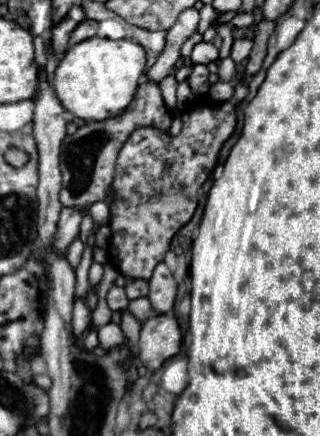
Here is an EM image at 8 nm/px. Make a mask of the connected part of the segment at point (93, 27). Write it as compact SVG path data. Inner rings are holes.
M84 19L84 21L72 31L72 35L70 35L70 45L76 45L76 43L80 43L80 41L84 41L84 39L94 37L96 31L98 31L98 23L92 21L92 19Z

